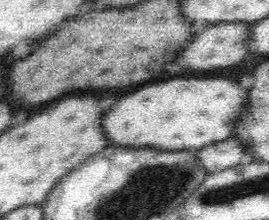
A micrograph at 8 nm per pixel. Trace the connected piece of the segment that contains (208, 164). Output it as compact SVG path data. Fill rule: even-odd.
M233 137L195 151L195 160L209 173L252 162L251 156L247 156L243 142Z

